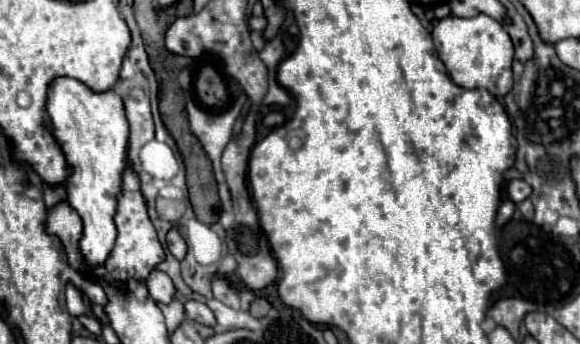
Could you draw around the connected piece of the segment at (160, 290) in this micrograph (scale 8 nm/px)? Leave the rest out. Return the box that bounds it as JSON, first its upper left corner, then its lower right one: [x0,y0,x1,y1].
[145,270,175,302]

